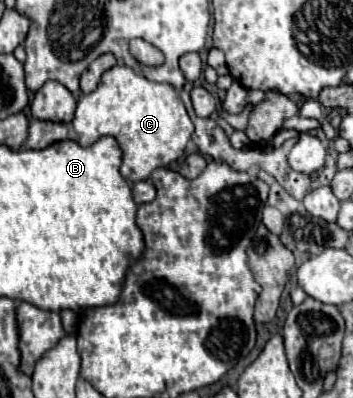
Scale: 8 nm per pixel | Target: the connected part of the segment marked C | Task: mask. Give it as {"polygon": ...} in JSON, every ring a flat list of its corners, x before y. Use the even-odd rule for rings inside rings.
{"polygon":[[125,65,111,67,103,73,99,87,79,99,71,125,81,147,93,145,103,135,115,137,123,155,121,175,133,183,149,179,155,169,179,159,193,135,191,119,175,89,149,81]]}

